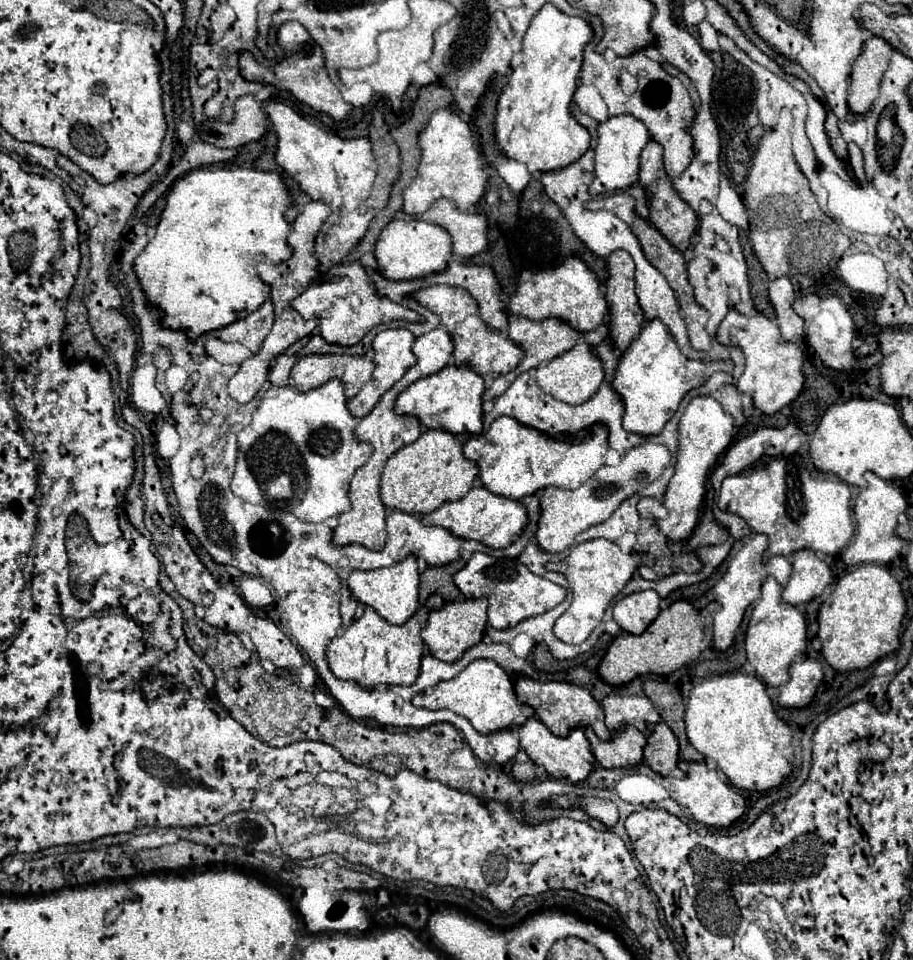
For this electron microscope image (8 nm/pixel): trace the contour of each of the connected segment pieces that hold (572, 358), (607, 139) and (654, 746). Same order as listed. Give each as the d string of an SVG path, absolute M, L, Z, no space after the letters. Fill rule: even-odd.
M579 343L571 351L563 353L561 357L545 361L545 363L541 363L537 367L537 383L541 385L541 389L545 393L551 393L559 401L565 401L565 403L571 403L571 405L579 405L583 401L587 401L597 391L601 379L603 379L601 363L595 357L593 349L589 345L585 345L585 343ZM555 389L559 389L559 391L555 391Z
M615 115L599 123L599 139L595 147L595 179L589 185L591 195L604 195L619 189L627 189L637 181L639 155L649 141L647 127L633 115Z
M657 723L647 739L645 763L659 775L667 777L677 769L679 761L679 743L673 731L665 723Z

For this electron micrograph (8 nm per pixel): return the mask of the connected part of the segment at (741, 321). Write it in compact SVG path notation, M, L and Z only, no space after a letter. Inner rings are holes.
M729 311L717 329L717 341L725 347L739 347L745 355L745 371L737 381L737 389L753 399L753 405L765 415L773 415L801 394L804 355L797 343L781 343L779 327L765 315L741 315Z

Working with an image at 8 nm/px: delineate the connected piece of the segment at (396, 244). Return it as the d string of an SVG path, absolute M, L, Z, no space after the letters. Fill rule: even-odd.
M419 219L391 221L379 233L379 239L375 243L375 259L379 265L379 273L387 279L405 281L425 277L429 273L445 269L447 261L451 259L451 237L443 227Z

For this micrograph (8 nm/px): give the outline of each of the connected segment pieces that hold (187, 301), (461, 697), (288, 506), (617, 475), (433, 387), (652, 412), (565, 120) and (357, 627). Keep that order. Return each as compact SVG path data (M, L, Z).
M197 167L177 179L167 195L155 237L133 261L147 305L163 309L163 327L183 329L187 337L195 341L199 335L227 327L259 309L269 297L269 287L259 279L255 265L259 261L283 263L291 257L291 249L287 245L291 225L283 219L283 213L289 207L289 191L279 173L273 171Z
M477 659L469 667L465 667L455 679L441 681L429 693L421 693L413 697L415 707L425 709L449 709L453 713L459 713L461 717L467 717L475 731L489 735L501 729L513 729L523 725L523 721L535 717L535 711L529 705L523 705L517 701L515 685L509 679L509 675L491 659Z
M331 379L307 393L299 393L293 387L271 387L263 393L257 411L253 413L253 421L239 433L237 469L231 481L231 491L249 503L263 505L271 511L287 511L311 523L321 523L349 511L349 483L355 471L363 467L373 453L371 445L353 439L355 425L357 419L347 411L347 399L339 379Z
M645 443L627 451L617 467L601 467L595 473L595 477L591 477L591 481L583 483L575 491L567 491L559 487L543 489L541 513L537 521L537 533L535 533L539 547L547 553L559 553L567 549L569 545L573 545L575 537L581 531L589 529L591 525L603 523L627 497L639 493L649 483L653 483L669 465L669 461L671 461L671 455L663 445Z
M447 365L439 373L433 373L429 377L423 377L409 385L403 393L399 393L395 401L395 413L397 415L415 415L421 425L429 429L441 429L453 435L479 435L483 429L481 423L481 395L483 395L483 379L469 367L455 367Z
M659 319L647 321L639 337L633 339L631 345L623 351L611 383L611 389L619 393L625 407L623 429L635 435L659 435L665 423L675 415L685 393L695 387L701 387L711 377L711 373L731 373L731 369L731 361L711 361L705 365L703 361L687 359Z
M545 5L523 35L523 65L513 69L497 101L495 141L505 157L525 163L529 173L563 169L589 149L591 137L571 117L569 103L579 81L583 49L591 35L591 27L581 17L569 17L553 5Z
M433 595L403 625L389 625L371 607L365 607L363 617L353 621L351 627L343 635L335 637L327 645L329 669L333 671L335 677L355 681L363 689L373 689L381 683L385 683L385 685L413 685L419 677L419 665L421 665L421 657L423 657L423 639L419 637L419 633L425 627L429 613L439 607L441 607L441 601L437 595Z

